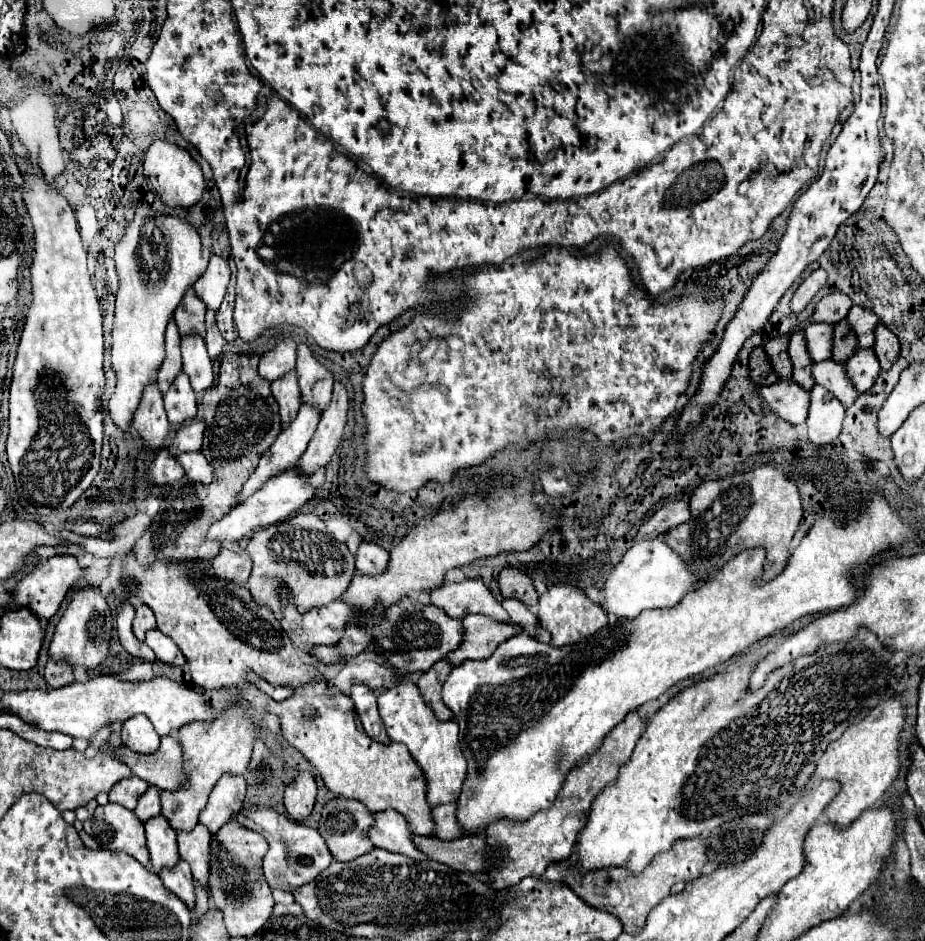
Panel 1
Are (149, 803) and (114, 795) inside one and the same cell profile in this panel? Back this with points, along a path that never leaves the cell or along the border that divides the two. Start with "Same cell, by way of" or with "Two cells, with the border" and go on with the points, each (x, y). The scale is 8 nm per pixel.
Two cells, with the border (135, 811), (139, 798), (147, 791), (147, 788), (149, 787), (150, 783)

